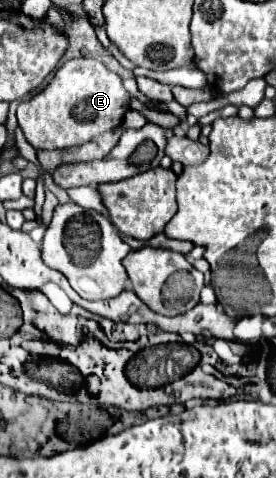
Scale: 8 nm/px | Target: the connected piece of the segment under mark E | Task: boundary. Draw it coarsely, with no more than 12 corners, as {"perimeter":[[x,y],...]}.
{"perimeter":[[67,60],[17,108],[37,150],[113,130],[129,110],[121,78]]}

